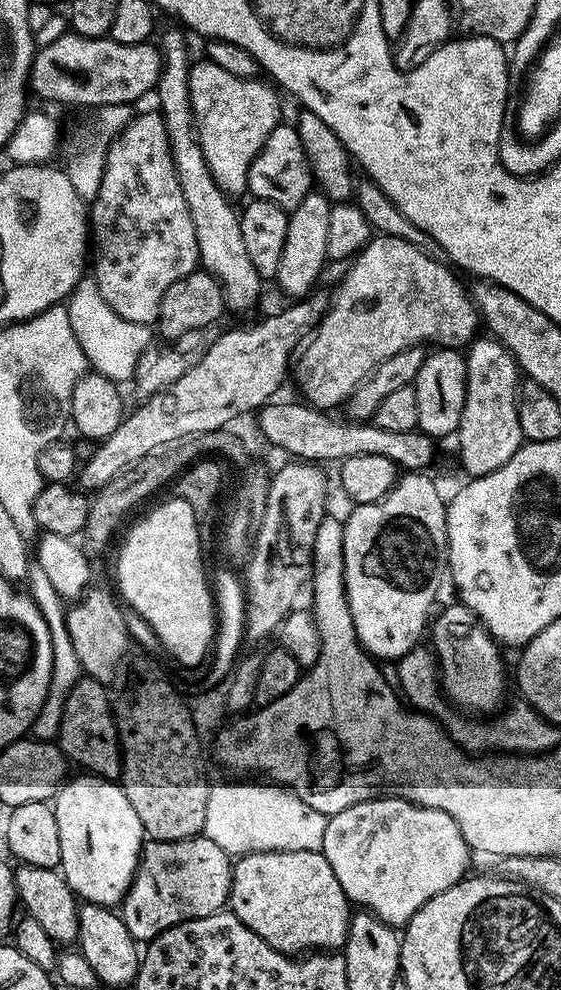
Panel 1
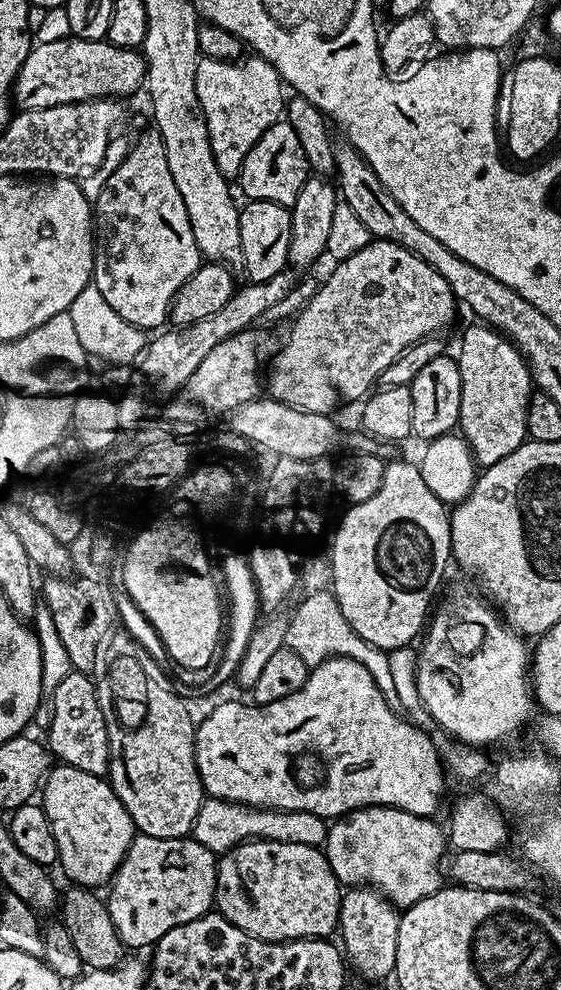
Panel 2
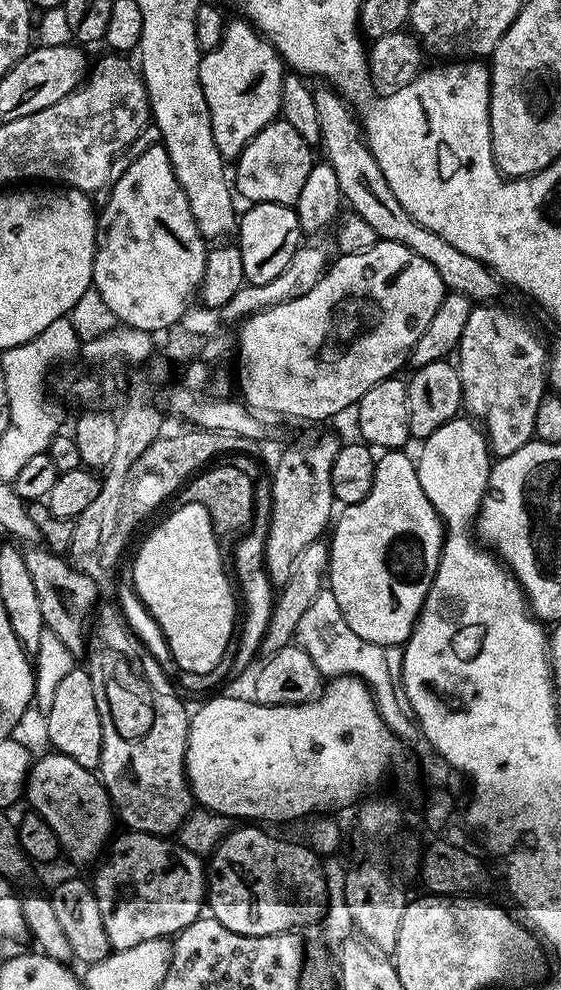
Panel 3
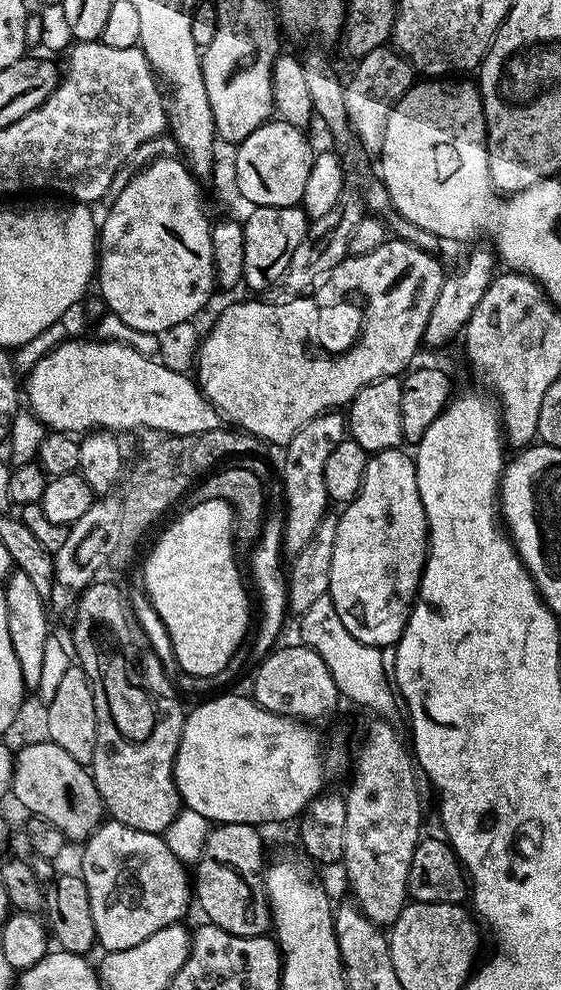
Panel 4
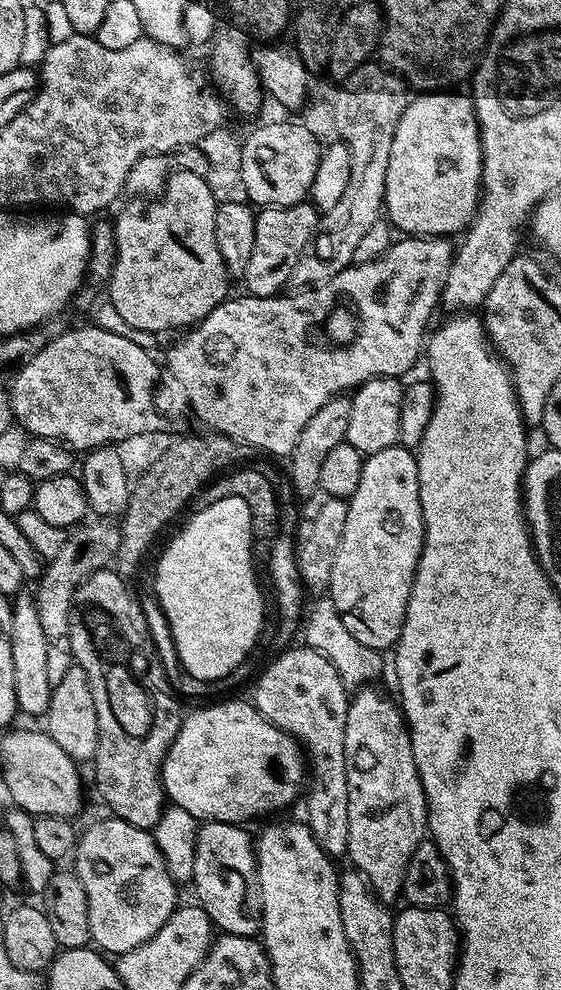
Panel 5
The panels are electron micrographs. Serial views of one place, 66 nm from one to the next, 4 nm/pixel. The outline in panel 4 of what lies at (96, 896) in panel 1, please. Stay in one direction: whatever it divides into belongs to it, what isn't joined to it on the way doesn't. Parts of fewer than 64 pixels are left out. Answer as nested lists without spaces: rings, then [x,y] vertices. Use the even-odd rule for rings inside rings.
[[[41,738],[37,744],[28,744],[21,752],[15,753],[10,796],[25,808],[25,813],[54,822],[68,842],[87,840],[106,816],[91,771],[85,765],[74,762],[74,758],[70,758],[62,746],[53,744],[47,738]]]

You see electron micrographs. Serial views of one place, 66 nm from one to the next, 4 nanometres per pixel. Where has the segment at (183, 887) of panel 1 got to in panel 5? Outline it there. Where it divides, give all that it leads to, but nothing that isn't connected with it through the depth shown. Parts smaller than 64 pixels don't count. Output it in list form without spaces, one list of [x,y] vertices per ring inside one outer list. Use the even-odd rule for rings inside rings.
[[[107,818],[79,833],[74,853],[74,871],[86,890],[90,910],[91,943],[101,953],[129,952],[146,942],[178,907],[177,881],[173,880],[156,845],[155,835],[147,828]]]

